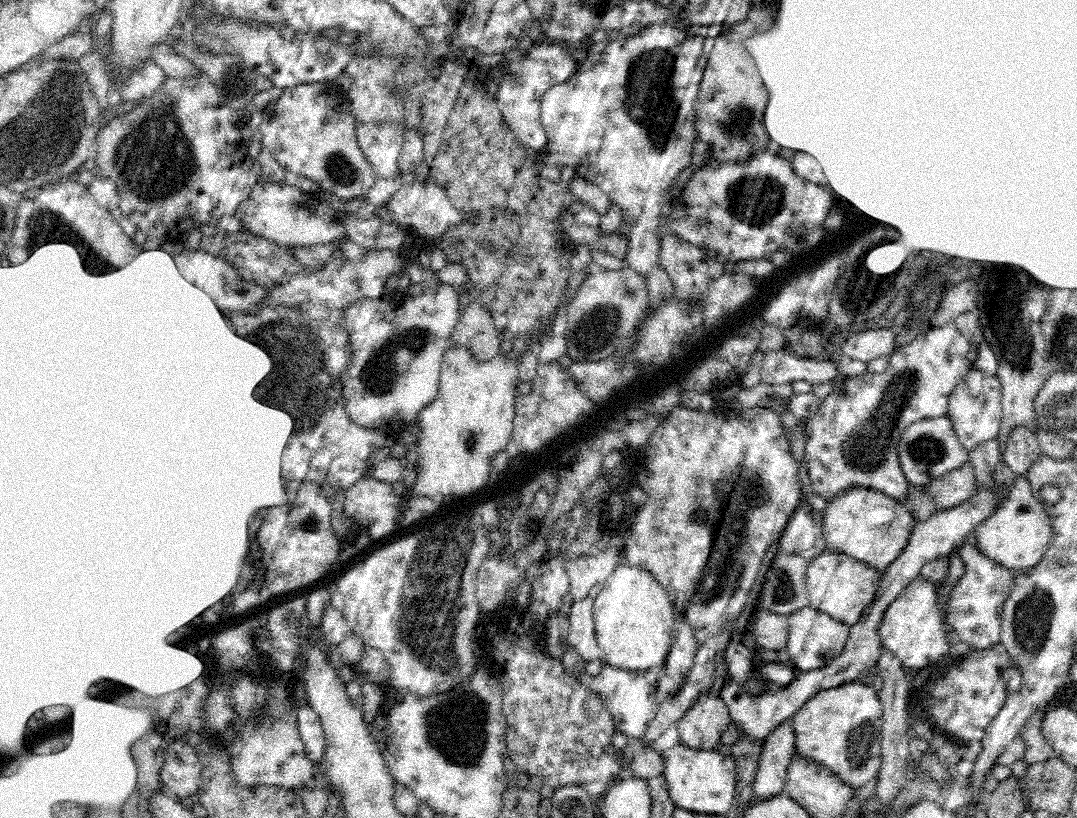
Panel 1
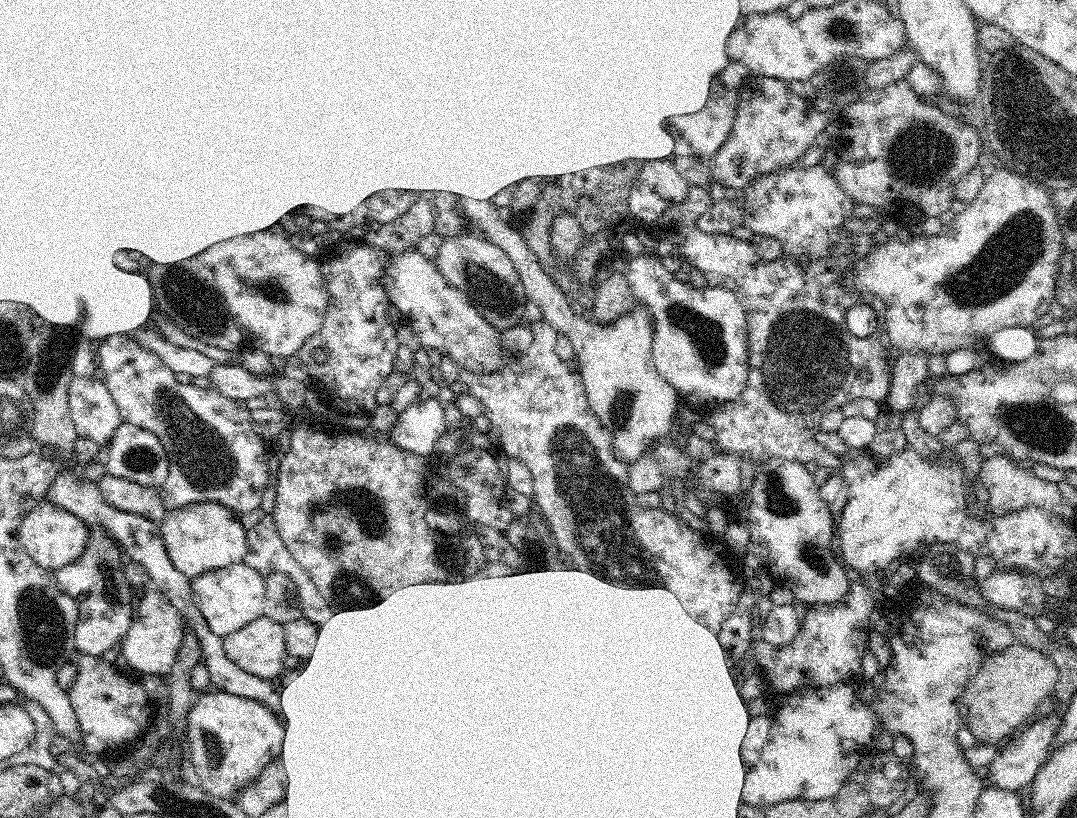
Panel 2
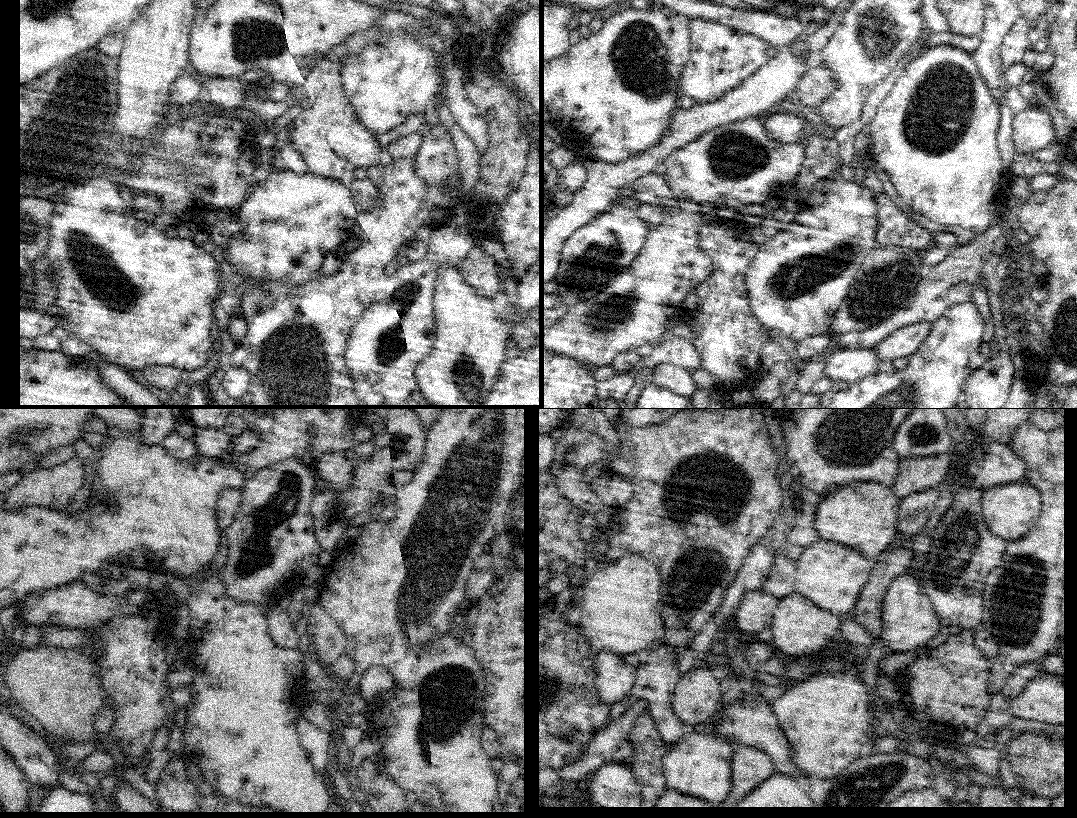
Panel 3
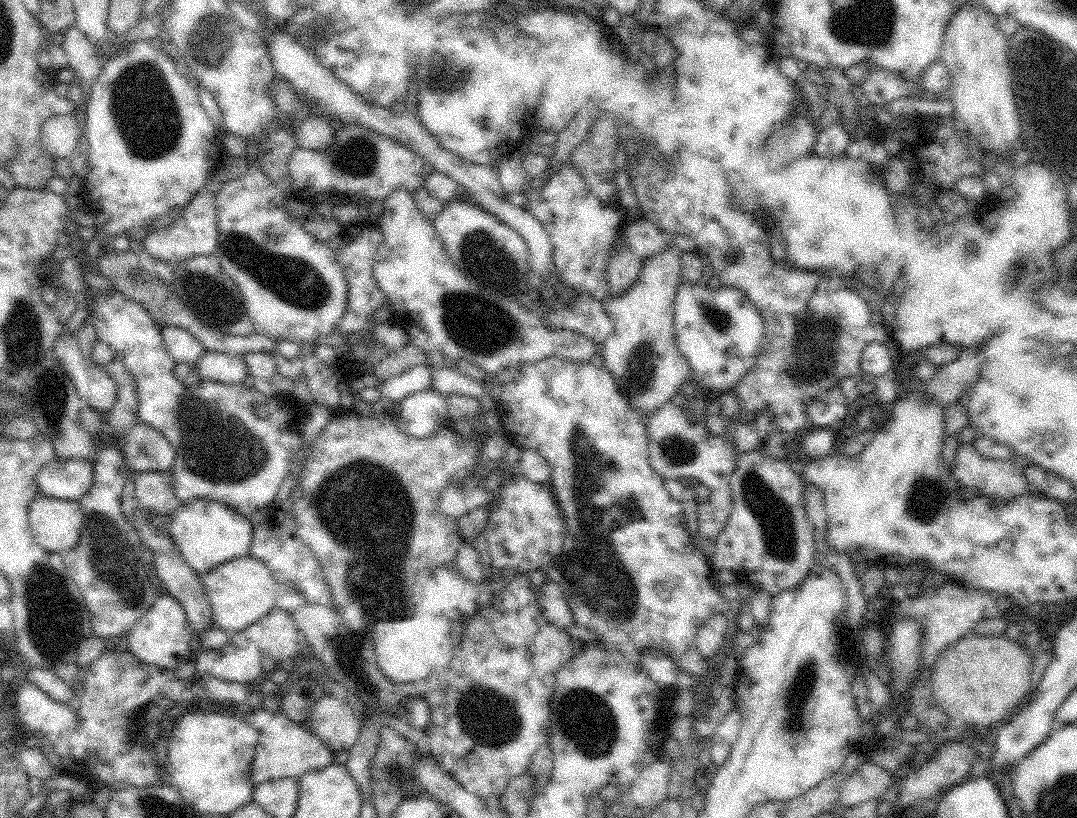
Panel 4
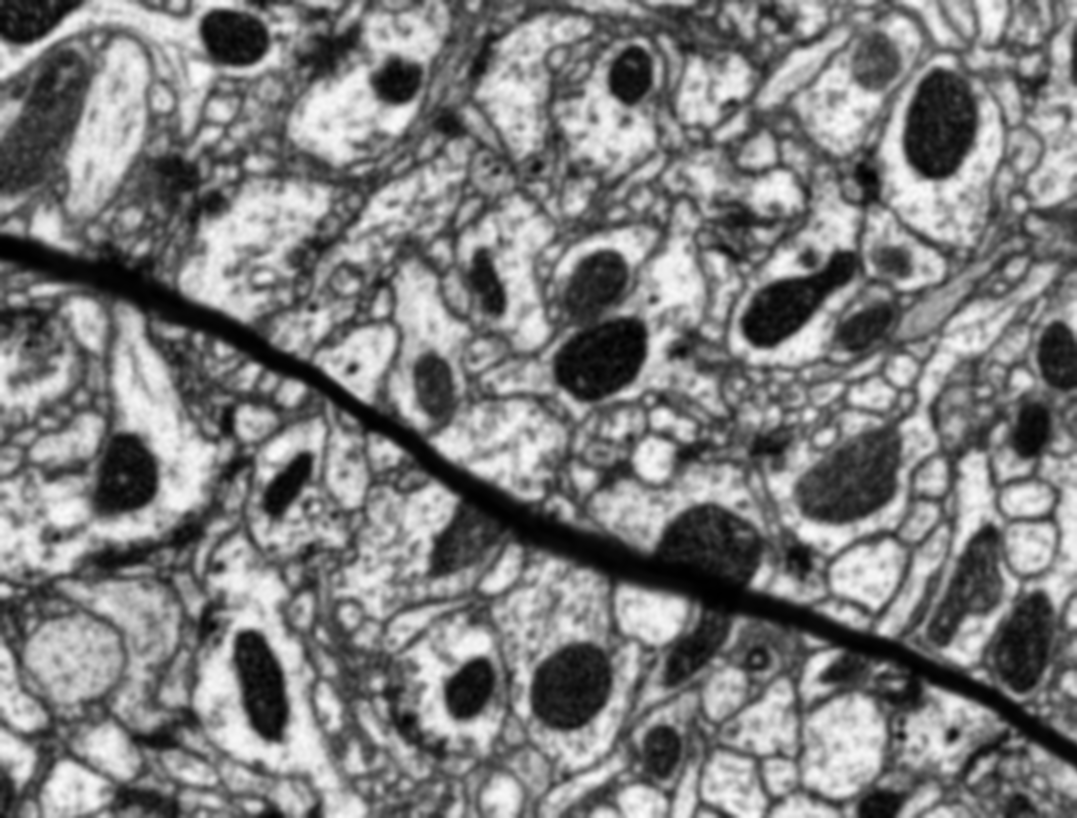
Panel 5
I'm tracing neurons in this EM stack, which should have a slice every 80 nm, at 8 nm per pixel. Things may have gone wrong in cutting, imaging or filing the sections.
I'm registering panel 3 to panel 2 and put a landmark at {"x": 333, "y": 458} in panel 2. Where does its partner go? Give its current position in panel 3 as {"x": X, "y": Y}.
{"x": 726, "y": 432}

